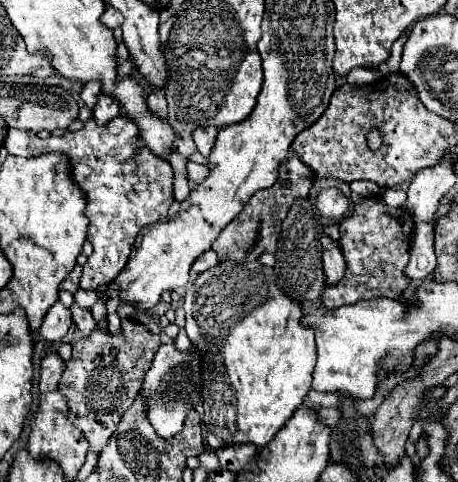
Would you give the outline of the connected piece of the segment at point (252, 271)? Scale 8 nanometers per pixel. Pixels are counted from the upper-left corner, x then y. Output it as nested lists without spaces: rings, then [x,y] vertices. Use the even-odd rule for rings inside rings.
[[[224,260],[220,262],[216,268],[210,268],[202,274],[196,276],[194,282],[188,282],[186,286],[186,296],[184,296],[184,310],[186,310],[186,332],[190,336],[192,342],[198,342],[202,348],[202,360],[204,360],[204,374],[202,374],[202,404],[204,404],[204,424],[206,424],[206,442],[218,450],[218,448],[226,448],[232,444],[254,444],[258,448],[266,446],[276,432],[286,424],[286,420],[294,414],[294,410],[304,402],[304,396],[310,392],[310,382],[312,382],[312,370],[316,364],[316,344],[314,344],[314,334],[312,330],[300,326],[300,318],[302,318],[302,310],[300,306],[290,300],[288,296],[284,296],[278,288],[276,288],[276,274],[272,268],[260,264],[258,260],[252,262],[232,262],[232,260]]]

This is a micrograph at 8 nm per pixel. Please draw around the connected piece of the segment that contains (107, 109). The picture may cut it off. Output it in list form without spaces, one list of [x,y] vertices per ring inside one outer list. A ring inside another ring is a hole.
[[[98,94],[98,104],[92,112],[94,120],[98,120],[98,124],[108,124],[110,120],[114,120],[118,116],[118,112],[120,112],[120,106],[112,96]]]

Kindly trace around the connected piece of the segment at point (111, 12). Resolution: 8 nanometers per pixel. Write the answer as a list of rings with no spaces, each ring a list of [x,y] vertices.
[[[106,4],[106,12],[102,14],[102,22],[104,22],[110,30],[116,30],[116,28],[122,26],[122,14],[120,14],[116,8],[112,8],[110,4]]]

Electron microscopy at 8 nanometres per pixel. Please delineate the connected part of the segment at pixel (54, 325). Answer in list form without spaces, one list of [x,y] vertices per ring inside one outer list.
[[[56,302],[44,316],[40,330],[38,330],[38,338],[46,340],[46,342],[60,342],[68,330],[72,326],[72,316],[70,310],[64,308],[60,302]]]

